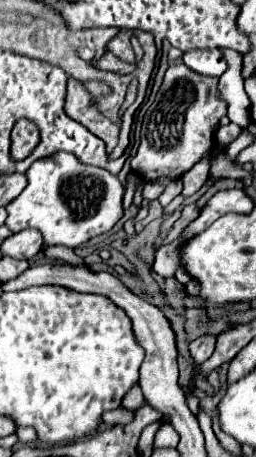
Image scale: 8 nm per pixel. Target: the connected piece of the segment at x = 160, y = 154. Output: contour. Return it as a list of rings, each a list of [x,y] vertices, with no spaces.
[[[172,64],[166,70],[164,82],[150,104],[144,122],[142,122],[142,134],[140,134],[140,146],[136,156],[132,158],[132,170],[140,172],[144,180],[156,180],[158,176],[180,176],[180,172],[190,170],[214,144],[214,126],[218,120],[226,114],[226,102],[218,96],[218,78],[214,76],[202,76],[190,70],[184,64]]]

